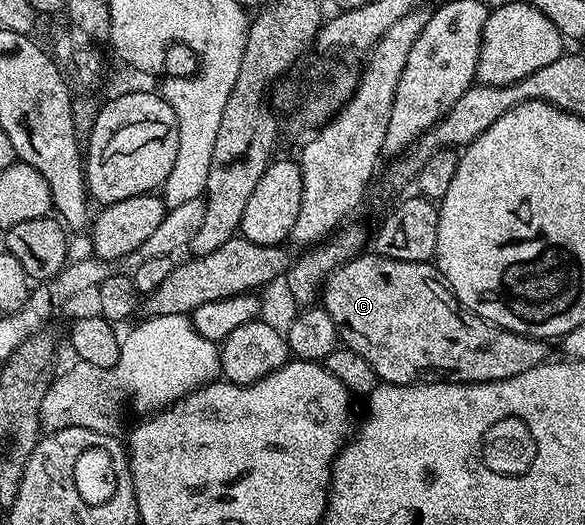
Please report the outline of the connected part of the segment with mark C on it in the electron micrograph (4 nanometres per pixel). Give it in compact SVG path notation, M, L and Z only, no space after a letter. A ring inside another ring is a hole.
M360 253L331 272L331 276L323 284L321 306L327 310L329 317L333 317L340 344L353 353L361 353L361 357L365 357L365 361L373 365L373 373L377 373L382 382L396 383L402 387L424 381L501 381L517 377L517 373L529 373L529 369L548 362L549 359L548 344L544 340L513 333L462 307L459 298L443 282L438 267L431 261L414 263L374 253Z

